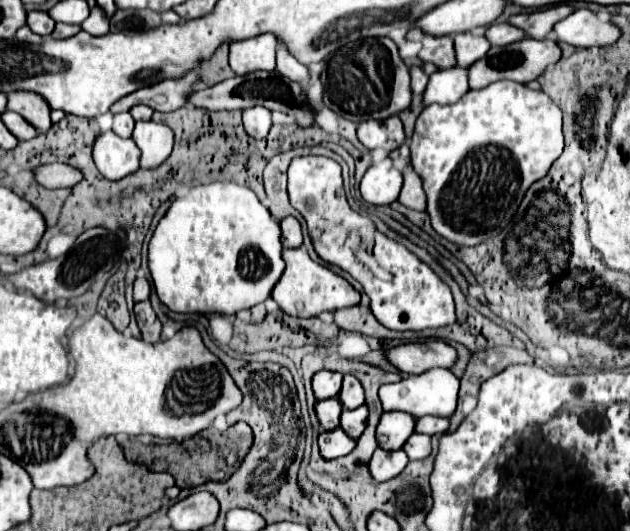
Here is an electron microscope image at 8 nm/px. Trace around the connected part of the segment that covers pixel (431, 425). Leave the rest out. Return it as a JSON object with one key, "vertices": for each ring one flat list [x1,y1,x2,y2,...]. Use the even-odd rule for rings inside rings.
{"vertices":[[437,416,417,418,417,424,415,424,415,432,427,434,427,436,443,434,443,432,447,432,447,428,449,428,449,420,447,418,437,418]]}

